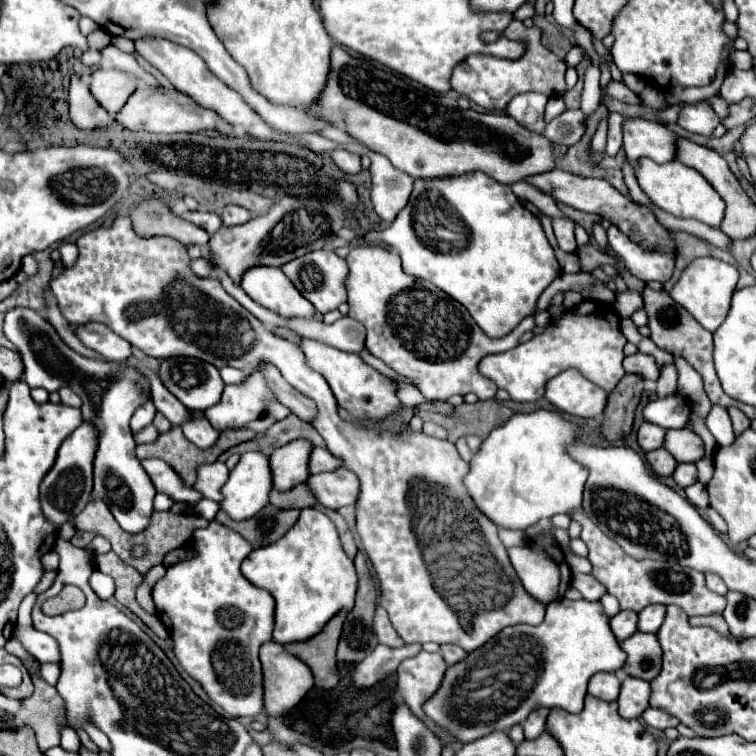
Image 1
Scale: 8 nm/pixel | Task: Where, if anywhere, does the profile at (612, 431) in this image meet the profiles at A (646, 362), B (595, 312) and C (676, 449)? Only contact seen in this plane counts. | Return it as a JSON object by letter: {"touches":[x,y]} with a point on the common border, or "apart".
{"A":{"touches":[637,374]},"B":{"touches":[617,383]},"C":"apart"}

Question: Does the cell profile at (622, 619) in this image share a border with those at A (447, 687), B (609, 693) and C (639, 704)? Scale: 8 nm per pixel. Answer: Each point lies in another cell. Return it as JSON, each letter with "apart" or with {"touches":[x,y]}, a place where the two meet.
{"A":{"touches":[612,630]},"B":"apart","C":"apart"}

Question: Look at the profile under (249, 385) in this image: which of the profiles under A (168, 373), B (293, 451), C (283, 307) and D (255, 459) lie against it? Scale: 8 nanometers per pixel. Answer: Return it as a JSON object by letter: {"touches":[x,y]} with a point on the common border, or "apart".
{"A":{"touches":[219,401]},"B":"apart","C":"apart","D":"apart"}

